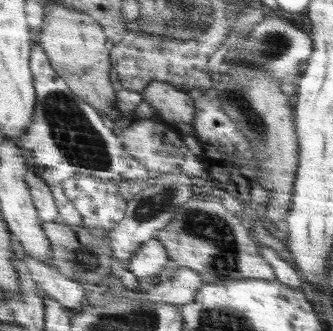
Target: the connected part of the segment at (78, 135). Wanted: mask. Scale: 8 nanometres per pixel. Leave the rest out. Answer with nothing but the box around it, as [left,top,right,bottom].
[16,46,150,226]

